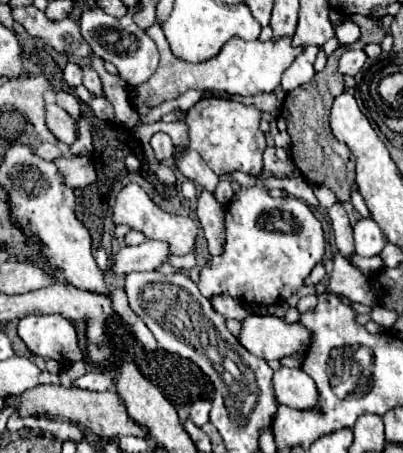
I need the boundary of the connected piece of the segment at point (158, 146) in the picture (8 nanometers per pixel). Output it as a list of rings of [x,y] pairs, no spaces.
[[[163,132],[154,134],[150,140],[150,145],[152,145],[154,155],[156,155],[158,161],[166,161],[166,159],[170,159],[174,155],[172,140]]]

